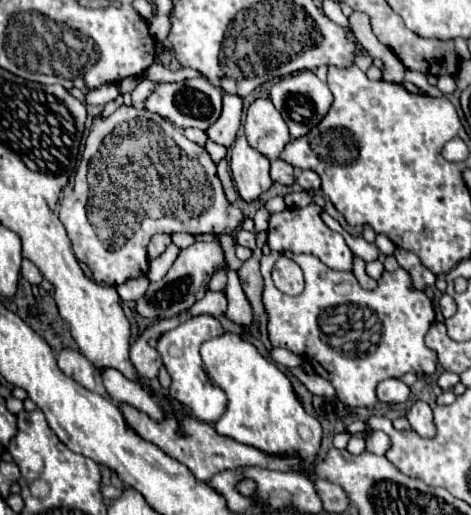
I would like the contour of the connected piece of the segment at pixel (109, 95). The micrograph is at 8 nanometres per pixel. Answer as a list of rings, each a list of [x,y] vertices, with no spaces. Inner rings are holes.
[[[105,83],[97,89],[87,91],[87,105],[105,105],[114,100],[119,95],[116,83]]]

